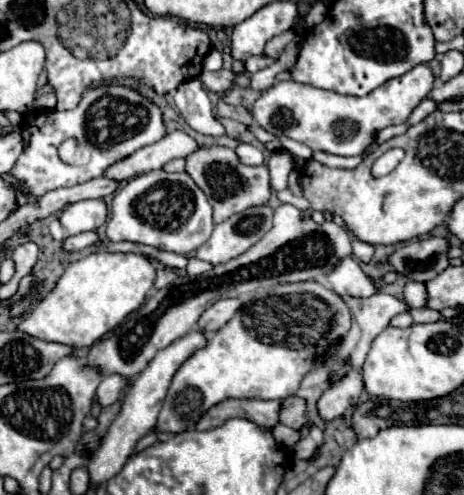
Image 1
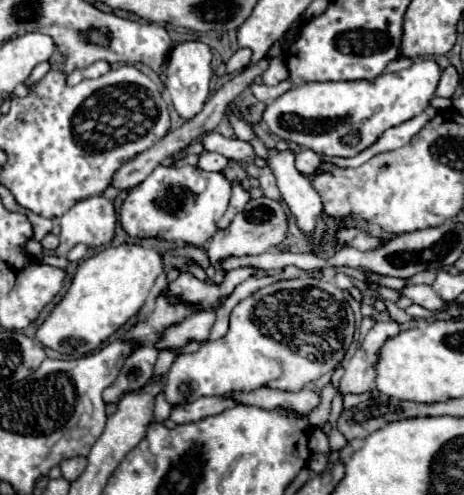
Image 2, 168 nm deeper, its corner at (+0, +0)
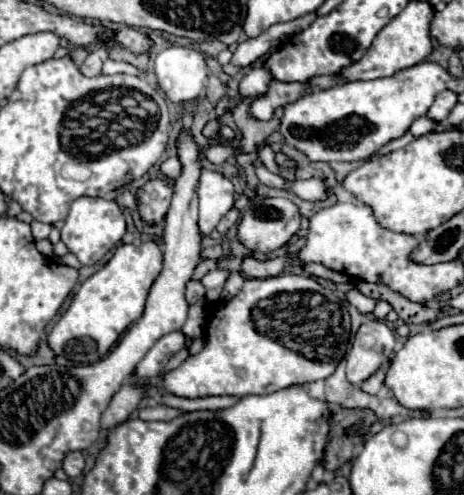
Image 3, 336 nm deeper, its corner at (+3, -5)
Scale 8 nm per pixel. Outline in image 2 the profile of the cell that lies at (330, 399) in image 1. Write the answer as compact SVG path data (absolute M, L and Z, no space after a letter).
M396 321L388 323L374 323L374 327L364 335L364 341L356 349L354 357L350 359L340 391L346 393L366 393L374 389L374 377L376 377L376 363L380 357L380 347L400 333L400 325Z

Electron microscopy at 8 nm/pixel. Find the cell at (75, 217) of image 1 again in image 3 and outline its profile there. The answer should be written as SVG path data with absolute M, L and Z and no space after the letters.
M77 198L71 204L71 210L61 226L61 240L69 248L71 254L79 258L81 264L93 266L99 262L113 246L121 242L125 234L125 218L121 208L115 204L115 200L105 198Z

